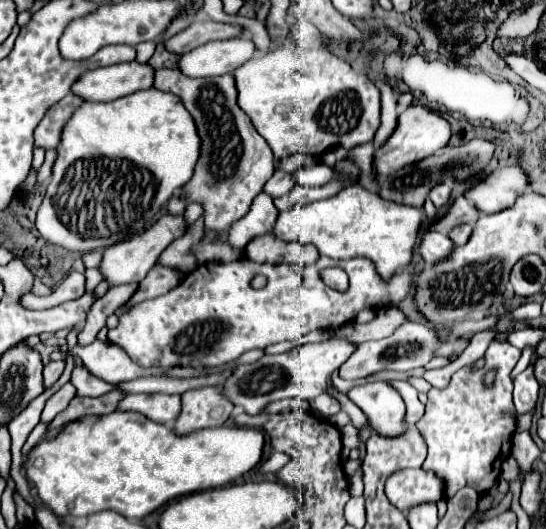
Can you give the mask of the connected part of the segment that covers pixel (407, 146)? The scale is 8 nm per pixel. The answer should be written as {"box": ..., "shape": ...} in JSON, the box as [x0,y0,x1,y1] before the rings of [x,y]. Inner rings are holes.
{"box":[374,104,452,177],"shape":[[[411,104],[398,117],[396,133],[380,149],[376,149],[376,153],[374,153],[376,173],[382,177],[390,169],[400,169],[404,165],[410,165],[410,163],[416,163],[416,161],[420,161],[424,157],[430,157],[436,151],[444,149],[448,145],[450,137],[452,137],[452,127],[450,127],[450,123],[442,115],[438,115],[437,112],[431,111],[420,104]]]}

